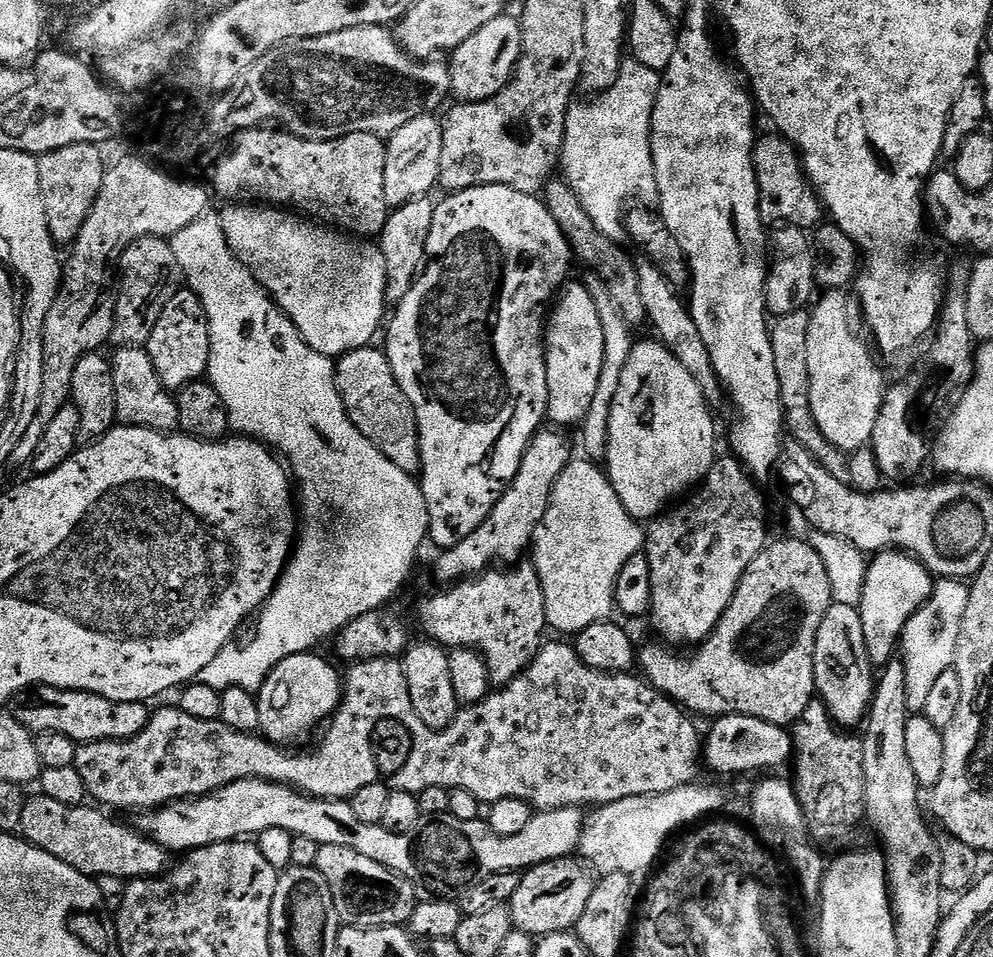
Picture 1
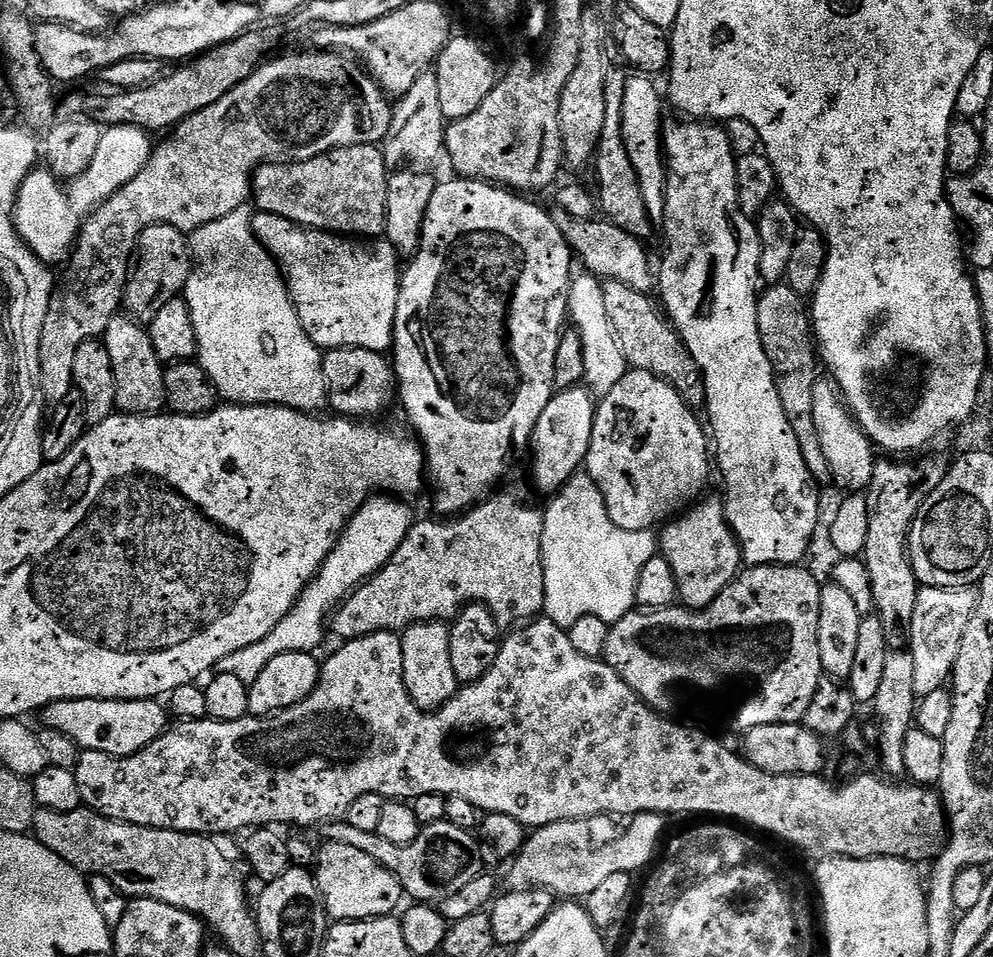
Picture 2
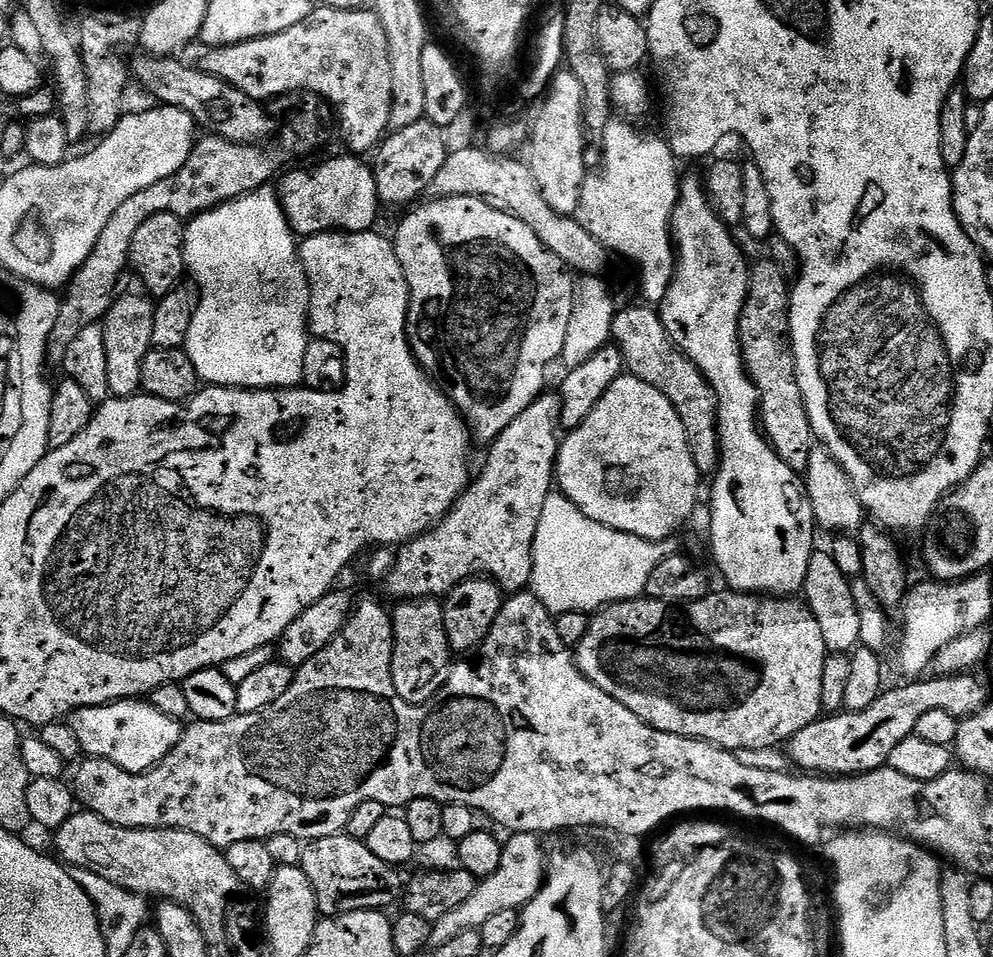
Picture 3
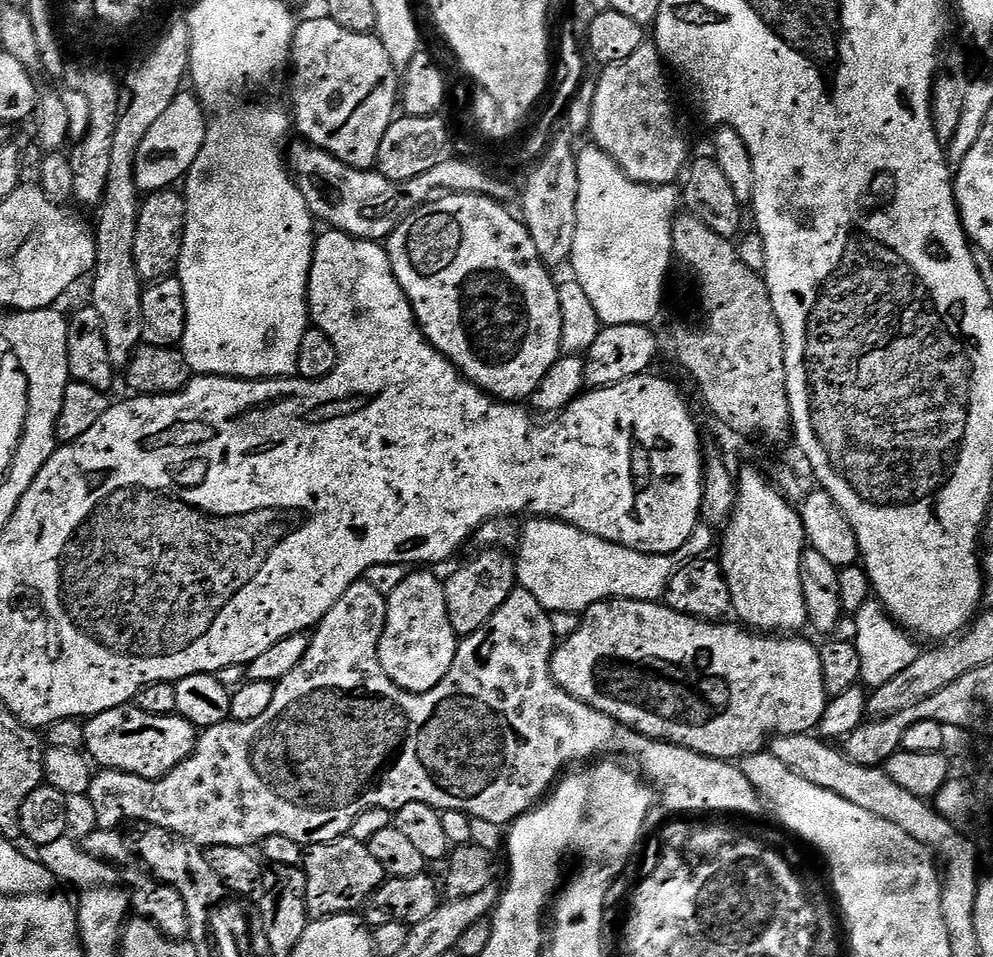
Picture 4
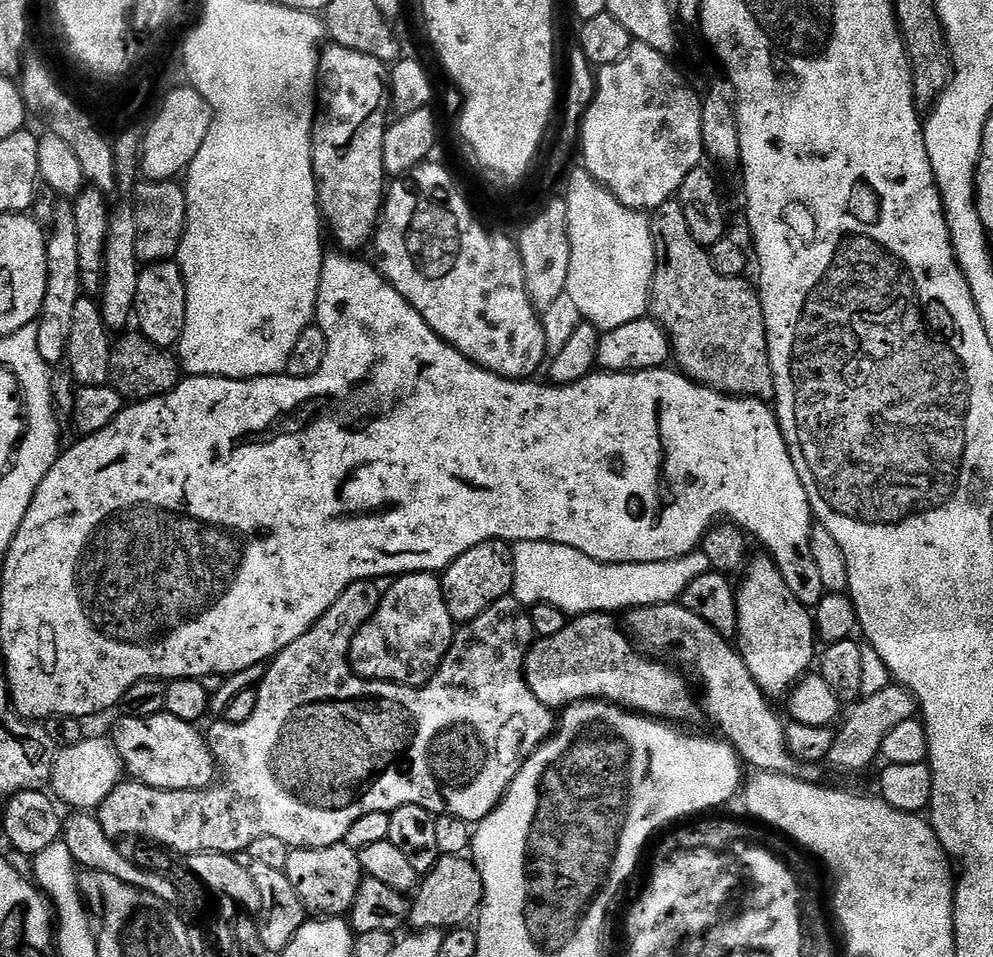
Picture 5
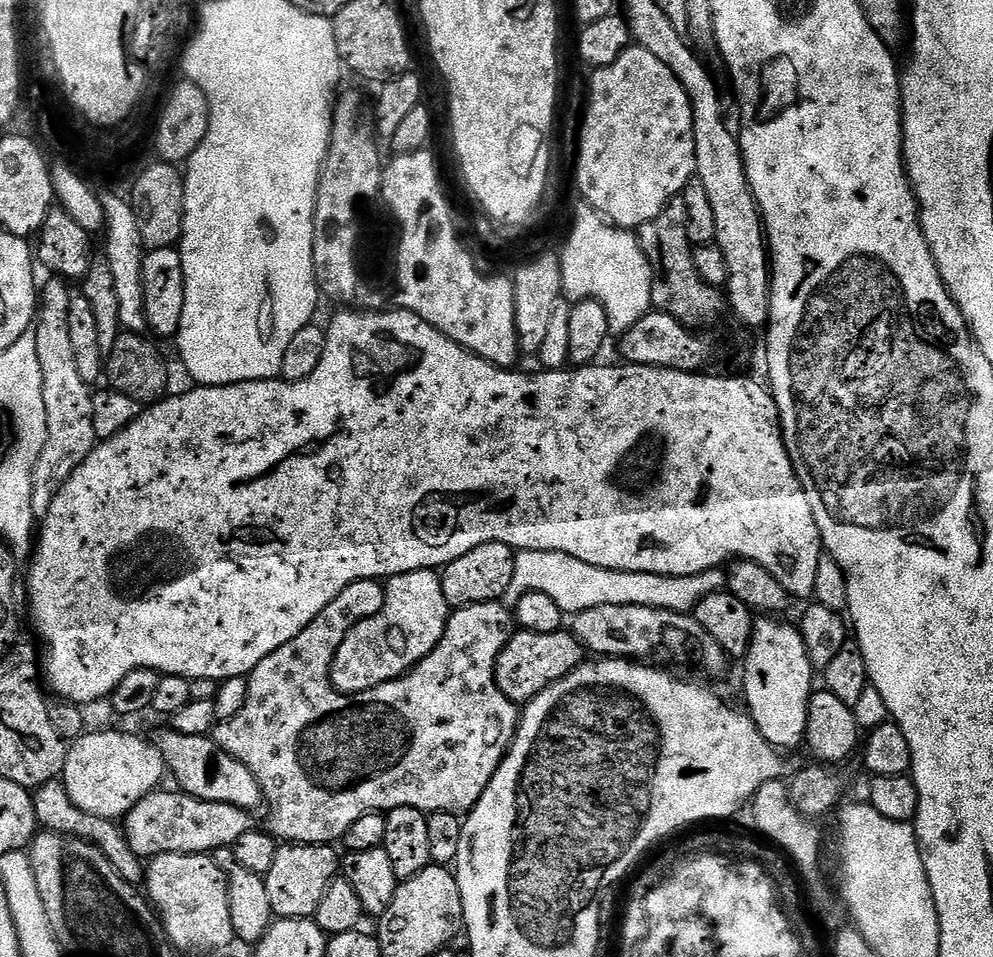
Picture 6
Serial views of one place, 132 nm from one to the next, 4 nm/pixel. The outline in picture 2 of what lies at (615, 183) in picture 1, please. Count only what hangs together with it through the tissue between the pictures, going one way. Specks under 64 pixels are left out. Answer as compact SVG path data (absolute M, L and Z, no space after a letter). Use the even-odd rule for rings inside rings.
M632 74L626 82L626 96L628 103L624 106L624 141L628 147L630 158L634 162L634 170L640 179L644 201L648 207L653 221L660 222L664 218L664 186L666 183L666 160L662 155L662 119L660 120L660 100L662 104L662 92L651 84L649 77L644 74Z

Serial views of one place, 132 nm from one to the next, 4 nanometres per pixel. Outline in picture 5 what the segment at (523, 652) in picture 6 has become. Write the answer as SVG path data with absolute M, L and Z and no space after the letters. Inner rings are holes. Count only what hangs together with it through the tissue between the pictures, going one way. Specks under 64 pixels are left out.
M585 612L583 616L569 619L562 634L550 634L539 637L528 649L524 658L524 677L530 686L534 698L553 710L565 707L566 702L577 700L606 700L609 704L618 704L629 712L638 712L646 716L655 716L657 720L684 722L692 720L698 712L698 700L692 697L688 684L675 672L675 667L664 664L651 664L643 660L632 649L633 641L623 627L616 625L617 617L607 612Z

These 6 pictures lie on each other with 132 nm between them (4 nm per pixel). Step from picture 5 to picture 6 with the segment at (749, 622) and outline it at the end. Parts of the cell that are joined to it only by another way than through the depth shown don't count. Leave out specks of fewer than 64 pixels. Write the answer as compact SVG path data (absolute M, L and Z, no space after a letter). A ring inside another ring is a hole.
M760 618L752 625L752 641L748 653L742 661L744 667L744 700L746 711L758 726L762 738L770 742L773 748L796 748L805 743L806 726L808 725L808 704L812 700L814 685L812 675L814 669L806 654L806 642L802 642L802 634L795 623L787 624L784 618Z

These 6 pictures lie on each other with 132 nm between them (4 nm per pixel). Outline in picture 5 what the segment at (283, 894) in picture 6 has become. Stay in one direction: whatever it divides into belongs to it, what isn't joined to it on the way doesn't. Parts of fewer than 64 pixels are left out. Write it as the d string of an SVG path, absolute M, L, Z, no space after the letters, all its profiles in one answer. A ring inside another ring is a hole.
M346 843L331 844L325 848L293 848L286 875L298 898L304 903L305 913L316 918L344 918L351 913L352 903L360 884L366 879L360 854Z

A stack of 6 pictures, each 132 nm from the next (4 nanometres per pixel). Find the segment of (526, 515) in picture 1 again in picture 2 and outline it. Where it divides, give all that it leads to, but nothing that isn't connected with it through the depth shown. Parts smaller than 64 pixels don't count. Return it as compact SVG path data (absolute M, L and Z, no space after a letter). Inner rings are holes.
M573 386L571 388L561 388L553 391L550 402L546 402L546 410L542 410L542 414L539 416L538 422L532 431L532 439L530 441L530 453L532 452L532 480L536 483L537 490L540 491L545 498L551 497L553 494L559 492L560 489L566 486L566 482L570 482L572 476L577 475L577 473L585 467L588 459L588 451L590 450L590 438L594 434L594 418L596 417L597 407L597 401L594 399L592 393L588 391L587 387L584 386Z

